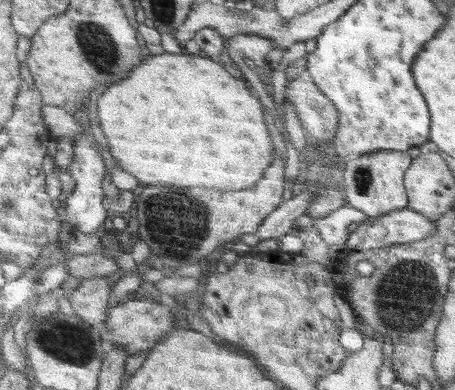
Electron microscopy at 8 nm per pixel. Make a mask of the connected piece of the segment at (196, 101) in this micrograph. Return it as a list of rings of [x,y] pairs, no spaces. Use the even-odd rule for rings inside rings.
[[[168,53],[149,56],[139,69],[135,69],[135,73],[131,73],[131,77],[127,77],[127,81],[119,81],[117,85],[111,85],[107,89],[107,93],[101,97],[99,101],[100,125],[104,131],[104,135],[108,139],[110,145],[110,153],[120,161],[122,169],[128,173],[133,173],[135,177],[139,177],[141,183],[149,185],[177,185],[177,187],[213,187],[213,189],[245,189],[245,187],[253,187],[265,173],[265,169],[271,165],[271,139],[269,133],[263,125],[263,109],[259,99],[255,99],[249,89],[245,87],[243,80],[231,77],[219,63],[211,61],[209,57],[200,57],[198,54],[181,54]]]

